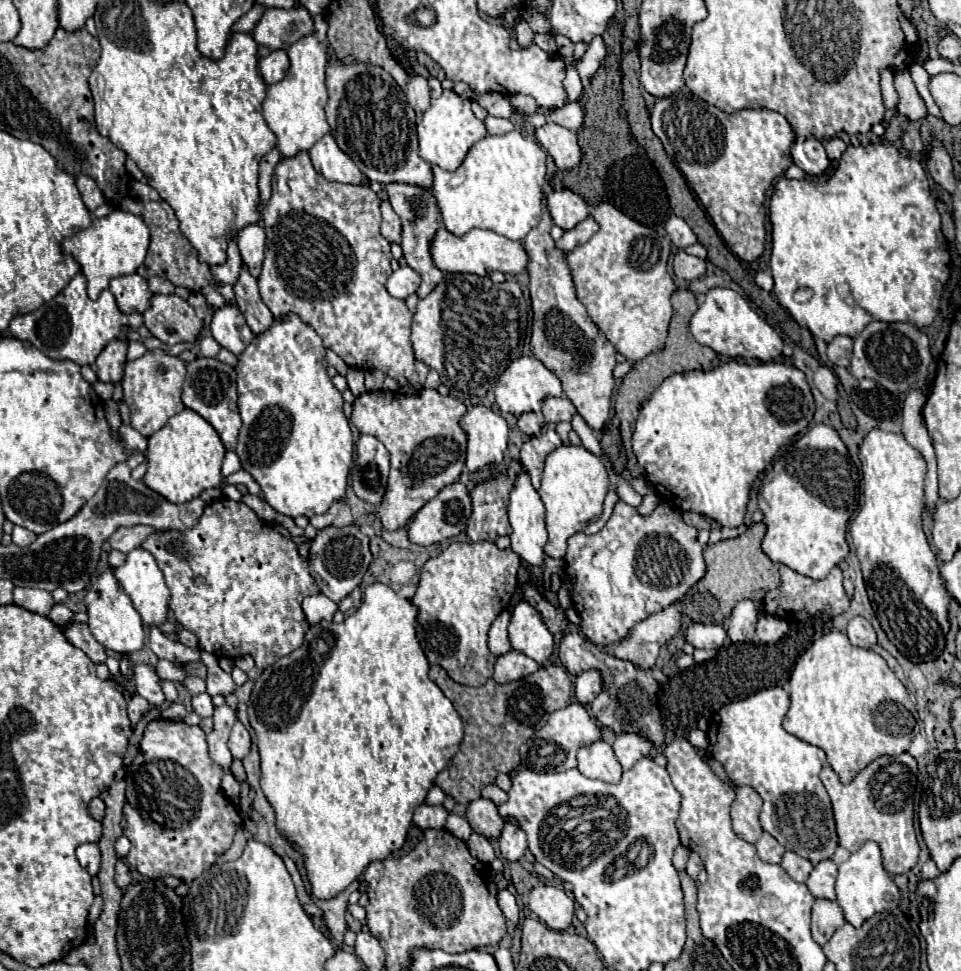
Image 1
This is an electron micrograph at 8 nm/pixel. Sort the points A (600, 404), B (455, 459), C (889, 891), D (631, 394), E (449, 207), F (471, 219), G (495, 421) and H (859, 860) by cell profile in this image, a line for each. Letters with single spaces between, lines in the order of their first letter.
A
B
C H
D
E F
G

